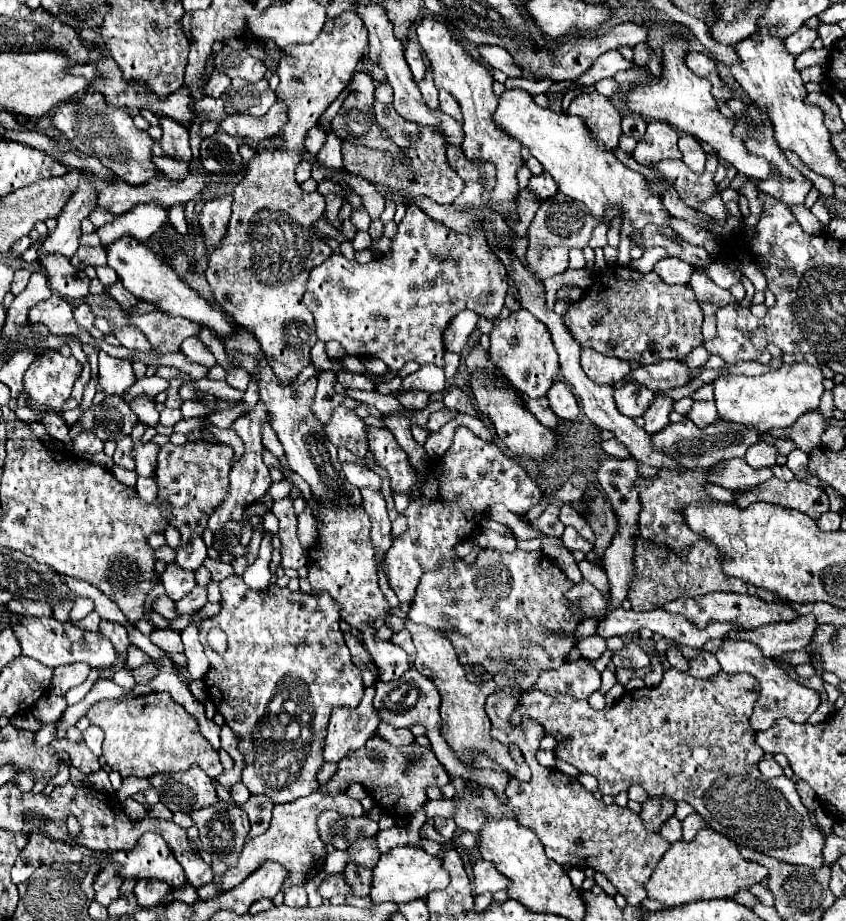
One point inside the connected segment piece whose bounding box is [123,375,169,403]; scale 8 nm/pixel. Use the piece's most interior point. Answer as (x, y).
(148, 386)

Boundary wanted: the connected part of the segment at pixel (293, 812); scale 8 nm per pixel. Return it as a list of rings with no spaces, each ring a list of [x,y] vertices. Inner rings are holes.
[[[319,789],[313,791],[311,795],[307,797],[301,797],[301,799],[295,799],[291,803],[285,803],[285,805],[275,805],[273,809],[273,819],[271,819],[271,827],[259,835],[259,837],[253,837],[245,847],[243,851],[239,853],[239,863],[229,869],[223,879],[219,879],[219,887],[223,887],[225,891],[231,889],[233,885],[241,883],[251,871],[255,871],[263,861],[277,861],[281,863],[283,867],[287,867],[289,871],[289,877],[287,881],[283,883],[283,887],[291,887],[291,885],[305,885],[307,879],[315,877],[321,869],[323,869],[323,863],[325,863],[325,843],[319,839],[317,835],[317,827],[315,827],[315,819],[321,811],[325,809],[333,809],[333,811],[339,811],[341,815],[351,815],[351,817],[359,817],[365,813],[361,801],[357,799],[351,799],[347,795],[347,789],[339,791],[337,795],[327,795],[327,793],[321,793]]]

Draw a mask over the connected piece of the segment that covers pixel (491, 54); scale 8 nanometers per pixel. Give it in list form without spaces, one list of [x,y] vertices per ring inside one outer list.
[[[479,45],[477,49],[479,57],[483,63],[487,63],[493,69],[503,71],[507,77],[521,77],[519,67],[513,63],[511,55],[503,49],[503,47],[495,47],[495,45]]]

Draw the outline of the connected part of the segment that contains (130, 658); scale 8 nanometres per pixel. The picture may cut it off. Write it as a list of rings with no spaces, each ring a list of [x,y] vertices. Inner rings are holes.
[[[131,645],[129,655],[127,655],[127,665],[145,665],[145,663],[149,663],[149,655],[137,649],[135,645]]]

